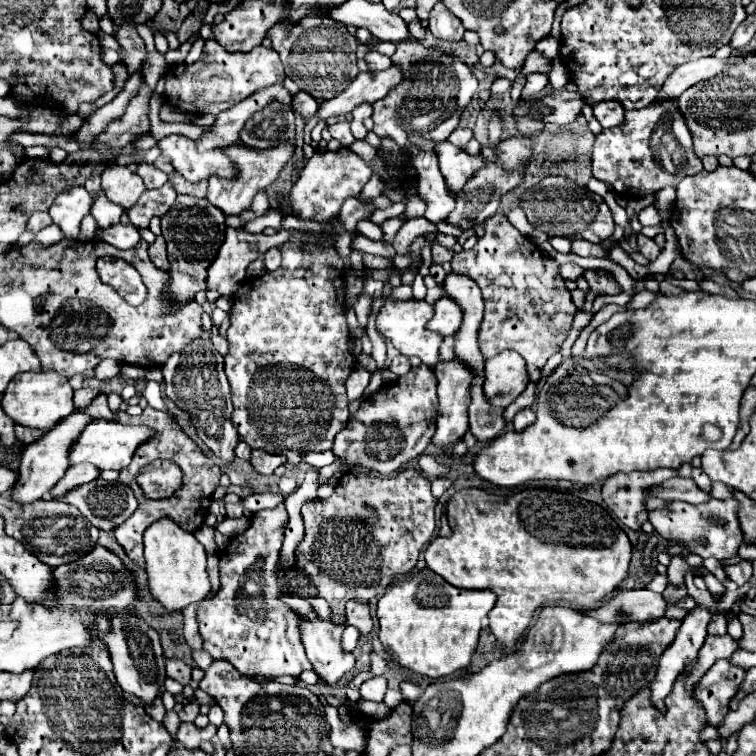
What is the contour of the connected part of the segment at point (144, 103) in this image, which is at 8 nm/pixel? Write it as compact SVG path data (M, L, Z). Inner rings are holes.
M143 82L141 88L137 90L135 98L127 104L127 110L123 116L119 116L113 124L109 124L95 142L99 144L109 144L113 148L123 148L131 142L135 142L137 134L143 134L149 130L149 98L151 98L151 88Z

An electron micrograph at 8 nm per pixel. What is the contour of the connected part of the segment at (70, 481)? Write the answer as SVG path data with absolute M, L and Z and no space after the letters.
M89 464L71 466L71 468L65 472L65 476L53 486L53 490L51 490L51 500L61 500L69 490L93 482L93 480L97 478L97 474L99 474L99 470L97 470L97 468L91 468Z

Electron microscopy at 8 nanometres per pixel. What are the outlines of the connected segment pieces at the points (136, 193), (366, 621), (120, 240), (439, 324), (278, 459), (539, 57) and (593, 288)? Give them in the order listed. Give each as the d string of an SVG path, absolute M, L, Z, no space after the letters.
M127 166L105 168L105 172L101 174L101 180L103 180L103 190L107 198L123 206L125 210L129 210L147 190L143 180L135 172L131 172Z
M353 600L347 602L345 626L355 626L361 636L367 636L373 628L373 620L369 616L369 606L367 604L357 604Z
M119 222L119 224L105 228L101 234L101 240L123 250L123 248L133 248L141 240L141 236L139 236L139 230L131 222L129 224Z
M443 296L435 304L435 314L427 322L427 330L433 330L433 332L437 332L443 338L451 336L451 334L455 334L459 330L461 316L463 316L461 308L449 296Z
M255 448L253 454L251 454L251 464L253 468L259 472L259 474L273 474L273 470L281 464L287 464L287 458L285 456L279 456L279 454L269 454L265 450L259 450Z
M533 50L527 60L525 60L525 66L521 68L521 74L533 74L533 72L541 72L545 76L549 76L551 72L551 66L553 66L553 60L545 58L541 52Z
M585 270L583 278L589 284L587 300L595 300L601 294L621 294L623 292L623 288L617 284L617 280L605 270Z

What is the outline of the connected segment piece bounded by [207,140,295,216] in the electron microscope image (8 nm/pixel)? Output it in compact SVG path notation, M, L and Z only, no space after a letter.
M281 140L275 148L267 148L267 150L247 148L243 144L231 144L229 148L225 148L225 154L231 158L231 162L235 166L235 176L231 180L211 176L209 178L209 188L207 188L207 200L211 204L215 204L217 208L221 208L225 212L225 216L231 216L231 214L239 214L245 208L249 208L253 196L259 190L265 190L267 186L271 186L277 180L281 170L291 162L291 158L295 154L295 144Z

